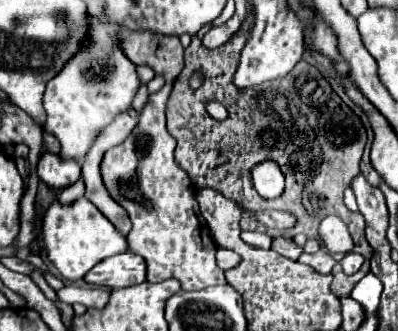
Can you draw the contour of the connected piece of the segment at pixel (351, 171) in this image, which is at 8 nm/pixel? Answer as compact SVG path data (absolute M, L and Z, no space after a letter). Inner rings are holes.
M242 30L240 36L234 36L228 44L214 50L204 48L202 42L192 36L192 44L184 52L186 66L174 82L166 110L168 132L178 142L176 164L188 172L194 186L214 186L228 198L242 204L246 210L290 210L298 218L298 224L292 230L292 238L300 232L308 238L314 238L322 218L328 214L340 216L352 234L354 252L366 258L360 272L354 276L340 272L340 264L336 264L332 270L332 292L338 298L350 296L358 280L370 272L372 258L372 248L364 236L364 218L358 212L350 212L342 198L344 190L360 174L358 162L366 146L366 130L360 118L332 90L330 82L306 60L300 60L284 78L264 82L248 90L238 90L232 84L232 76L238 66L238 56L244 42L246 30ZM196 72L202 74L202 86L192 90L190 80ZM208 100L222 102L228 110L228 118L214 120L206 112ZM264 160L276 162L286 178L284 192L274 200L258 196L252 186L252 166Z

